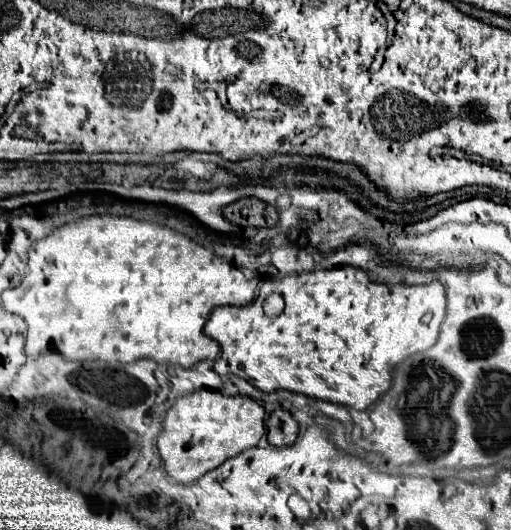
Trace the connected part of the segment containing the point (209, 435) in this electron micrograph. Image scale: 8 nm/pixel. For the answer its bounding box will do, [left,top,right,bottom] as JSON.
[157,390,265,484]

